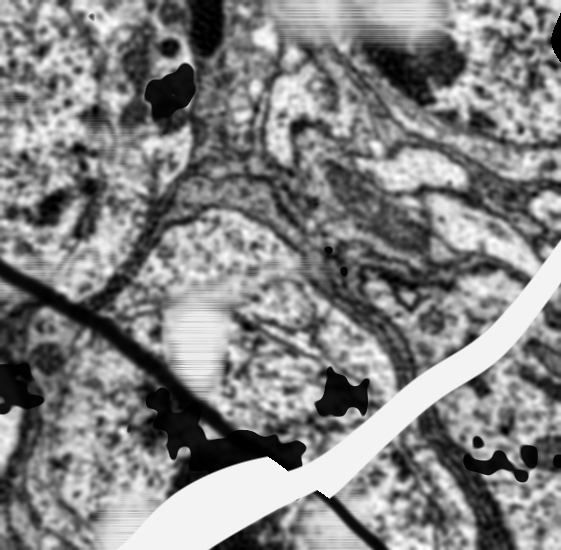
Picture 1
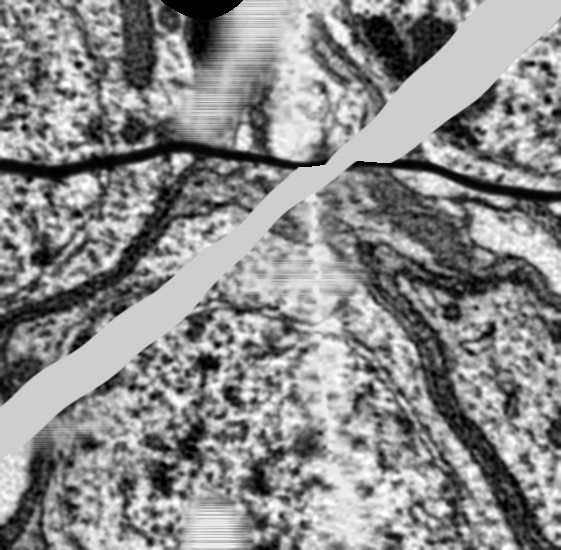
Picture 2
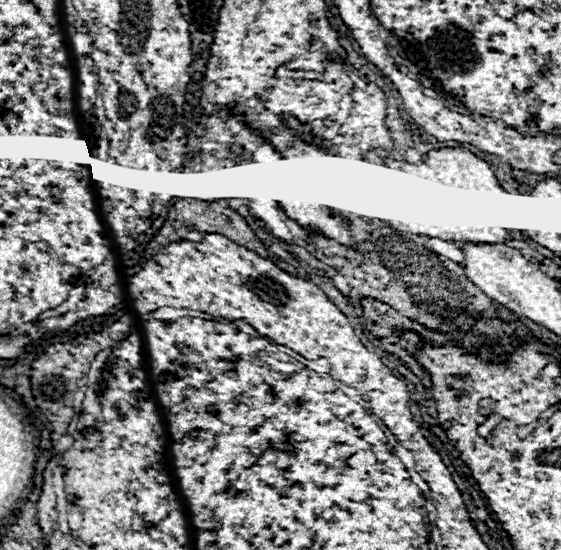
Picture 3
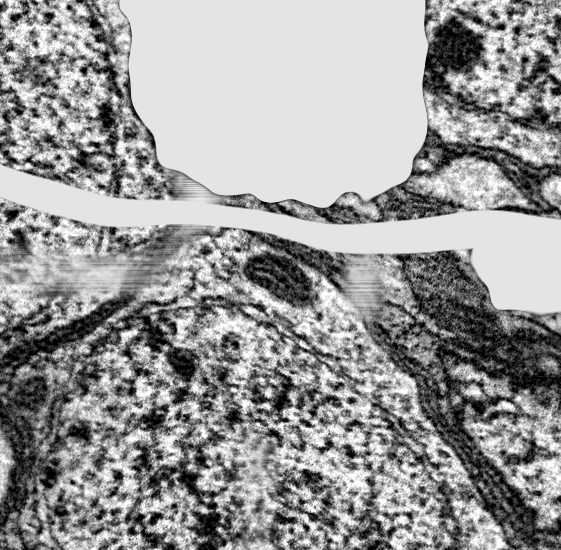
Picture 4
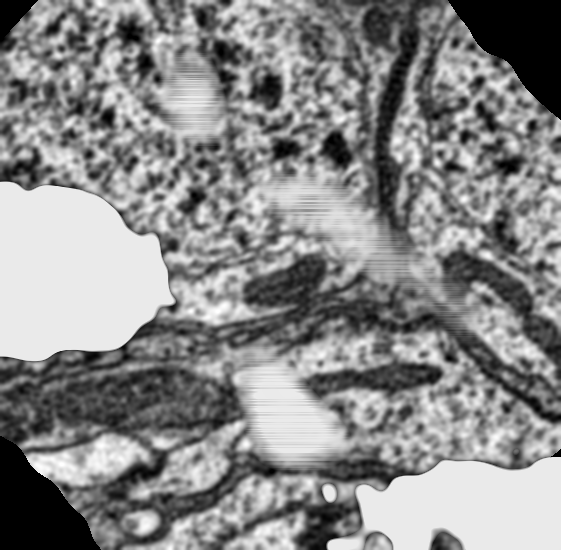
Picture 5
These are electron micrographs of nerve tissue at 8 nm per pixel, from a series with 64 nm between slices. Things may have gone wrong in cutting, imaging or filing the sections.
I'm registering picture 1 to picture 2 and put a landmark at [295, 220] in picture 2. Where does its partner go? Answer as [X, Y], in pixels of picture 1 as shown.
[265, 203]

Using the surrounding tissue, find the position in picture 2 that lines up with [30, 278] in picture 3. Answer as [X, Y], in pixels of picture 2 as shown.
[3, 255]

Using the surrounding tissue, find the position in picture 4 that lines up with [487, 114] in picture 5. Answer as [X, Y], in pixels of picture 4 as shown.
[20, 247]

